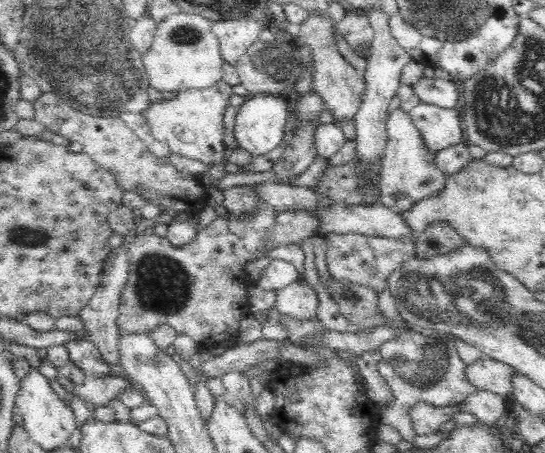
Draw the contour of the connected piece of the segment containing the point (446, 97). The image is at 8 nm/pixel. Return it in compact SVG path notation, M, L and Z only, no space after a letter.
M425 76L416 87L412 87L424 103L443 108L459 108L461 106L461 85L459 82Z

